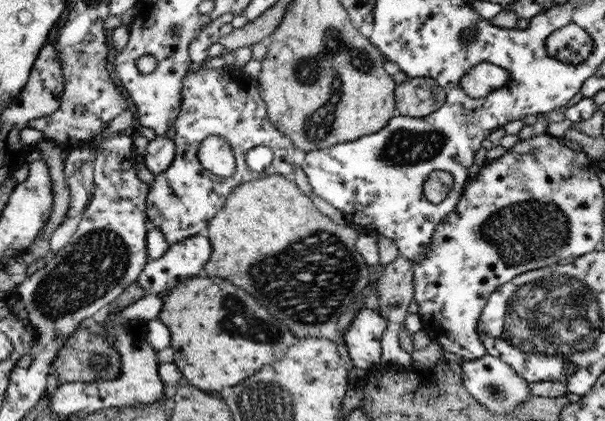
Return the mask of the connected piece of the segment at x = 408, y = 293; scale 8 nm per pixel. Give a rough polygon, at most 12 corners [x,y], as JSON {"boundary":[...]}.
{"boundary":[[398,256],[373,280],[382,317],[402,324],[415,299],[414,264]]}

